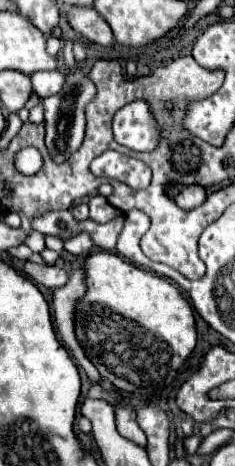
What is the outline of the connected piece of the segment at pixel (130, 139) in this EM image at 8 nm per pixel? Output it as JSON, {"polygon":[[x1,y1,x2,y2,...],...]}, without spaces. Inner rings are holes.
{"polygon":[[148,101,128,103,114,115,114,139,134,151,154,151,162,141,162,125,152,117]]}

